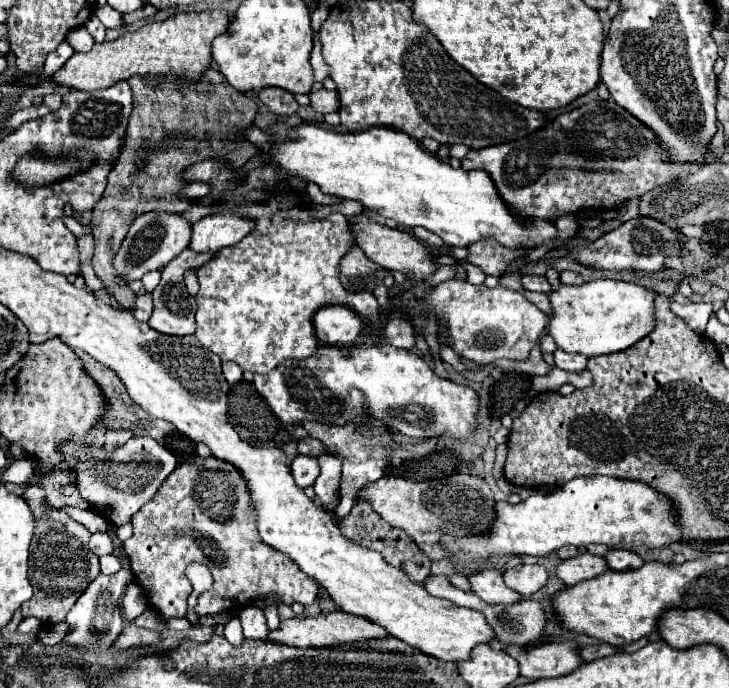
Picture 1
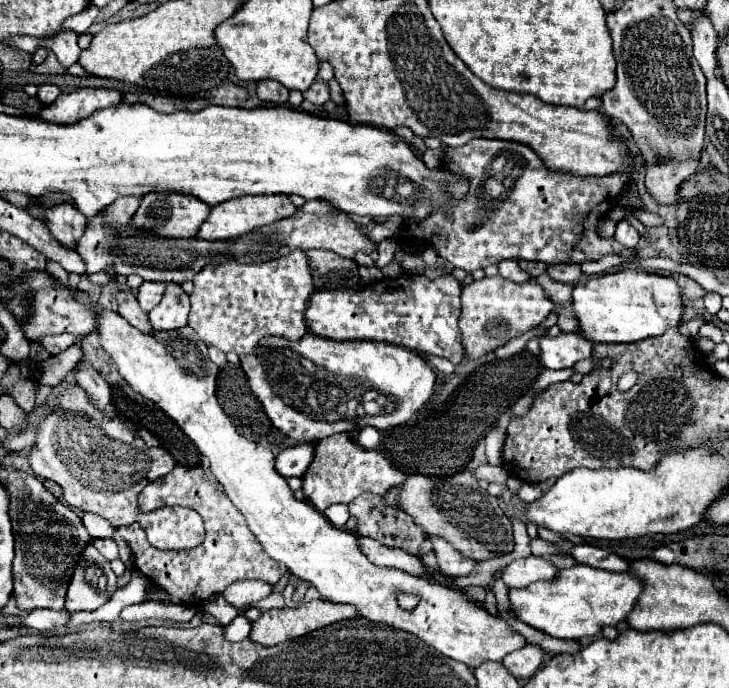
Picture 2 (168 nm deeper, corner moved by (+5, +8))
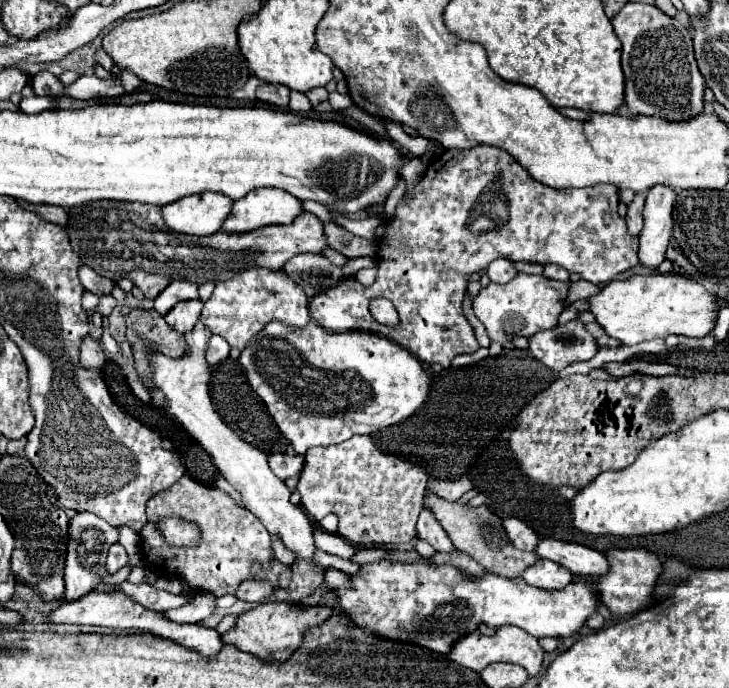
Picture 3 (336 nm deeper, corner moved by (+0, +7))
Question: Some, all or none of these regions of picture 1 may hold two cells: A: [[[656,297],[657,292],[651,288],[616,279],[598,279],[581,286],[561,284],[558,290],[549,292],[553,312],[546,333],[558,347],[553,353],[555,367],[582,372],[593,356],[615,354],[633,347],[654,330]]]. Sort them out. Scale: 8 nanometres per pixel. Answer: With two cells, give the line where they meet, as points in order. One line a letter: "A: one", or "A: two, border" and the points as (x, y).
A: two, border (558, 348), (582, 353), (588, 359)

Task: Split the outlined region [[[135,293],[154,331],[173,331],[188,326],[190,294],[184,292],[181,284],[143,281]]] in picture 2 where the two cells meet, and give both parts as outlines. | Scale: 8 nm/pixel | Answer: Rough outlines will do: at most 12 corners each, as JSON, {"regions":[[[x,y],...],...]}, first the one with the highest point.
{"regions":[[[143,281],[135,290],[139,307],[151,312],[164,296],[164,282]],[[164,282],[164,296],[148,313],[154,331],[188,326],[190,294]]]}

